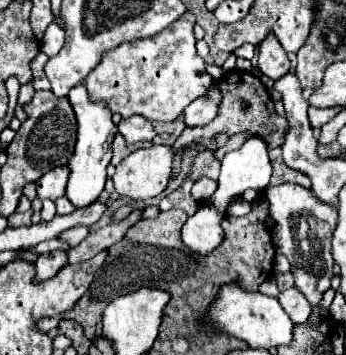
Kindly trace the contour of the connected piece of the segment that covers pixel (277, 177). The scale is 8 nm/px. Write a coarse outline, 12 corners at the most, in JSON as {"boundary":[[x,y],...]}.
{"boundary":[[280,148],[268,152],[270,186],[296,182],[310,188],[310,178],[284,164]]}

